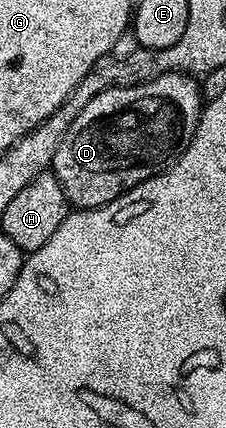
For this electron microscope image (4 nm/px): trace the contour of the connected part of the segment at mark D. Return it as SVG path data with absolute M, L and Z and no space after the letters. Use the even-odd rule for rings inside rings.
M161 74L135 86L100 92L72 120L52 167L71 207L91 210L116 200L136 184L165 170L192 141L204 99L191 75Z

